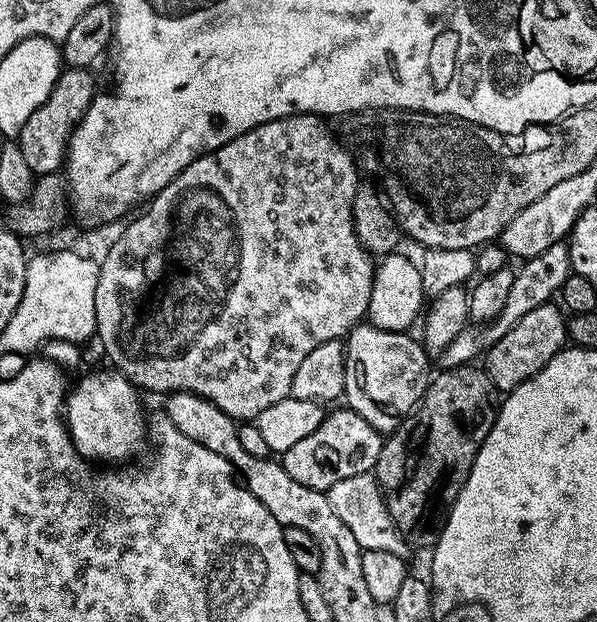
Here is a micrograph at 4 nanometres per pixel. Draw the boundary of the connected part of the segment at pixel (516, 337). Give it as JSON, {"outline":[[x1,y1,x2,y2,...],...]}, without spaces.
{"outline":[[555,303,534,306,530,314,518,318,518,322,514,322,514,326,510,326,510,330,506,330,506,334,488,348,482,357,482,367,497,393,507,394,526,382,526,378,538,374,538,370,542,370,554,354,561,352,569,340,565,313]]}

